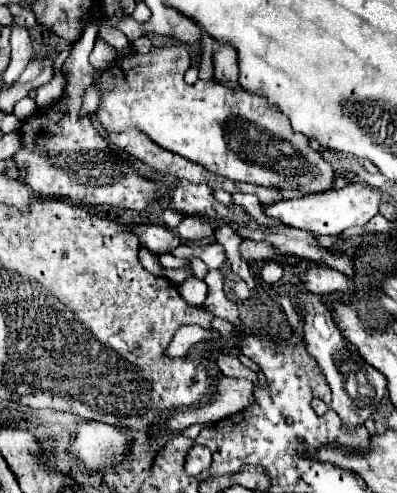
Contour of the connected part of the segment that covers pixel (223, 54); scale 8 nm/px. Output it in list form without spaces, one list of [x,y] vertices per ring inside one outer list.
[[[219,45],[213,55],[215,65],[215,81],[237,91],[237,53],[229,45]]]

